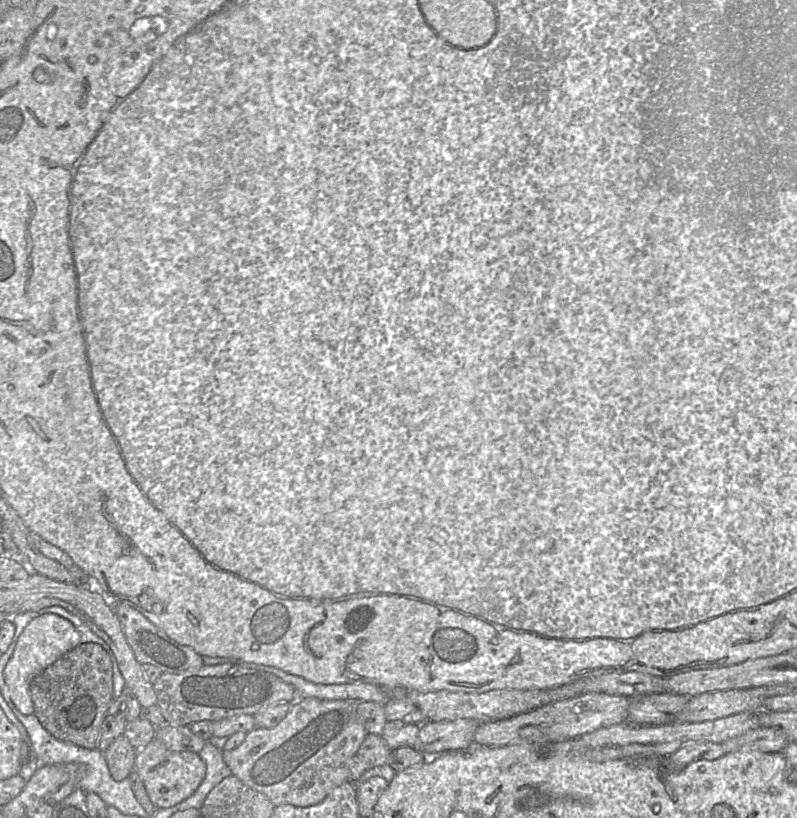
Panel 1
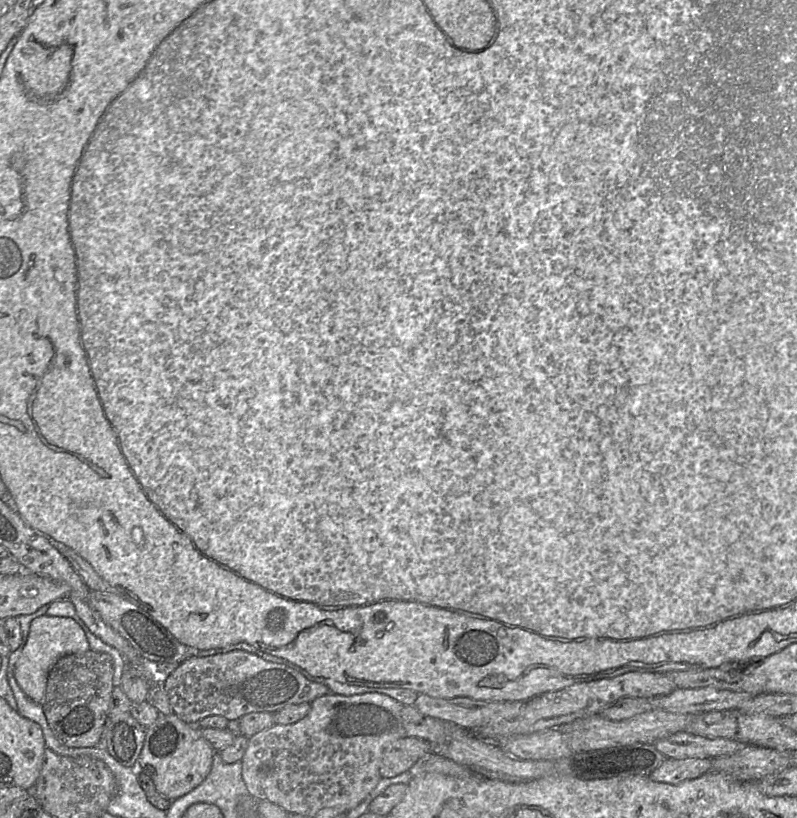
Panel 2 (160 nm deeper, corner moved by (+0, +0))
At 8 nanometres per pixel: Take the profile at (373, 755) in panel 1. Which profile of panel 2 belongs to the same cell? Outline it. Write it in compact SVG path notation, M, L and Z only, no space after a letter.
M404 737L391 743L383 752L379 772L381 777L394 777L409 769L425 754L433 751L433 746L426 740L418 737Z

